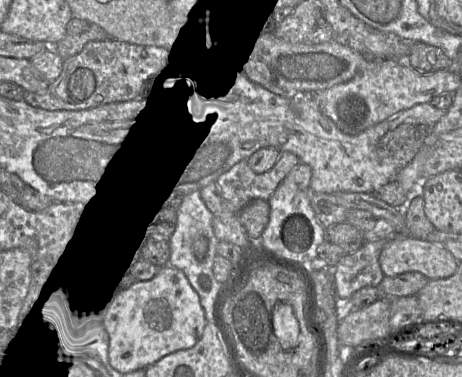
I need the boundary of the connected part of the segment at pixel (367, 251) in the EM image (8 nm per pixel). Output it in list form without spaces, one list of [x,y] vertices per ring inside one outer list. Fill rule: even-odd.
[[[365,242],[355,253],[346,254],[333,268],[334,289],[341,303],[348,302],[357,290],[381,283],[385,275],[379,257],[388,242]]]

